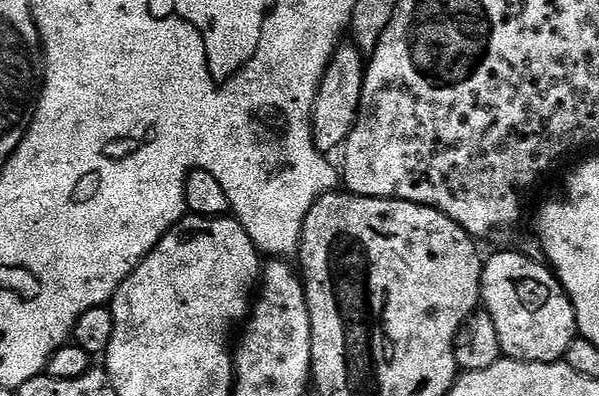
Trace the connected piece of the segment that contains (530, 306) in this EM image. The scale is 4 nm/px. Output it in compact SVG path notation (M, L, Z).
M497 252L490 260L488 257L481 270L481 304L484 311L491 314L491 322L495 322L499 346L508 359L555 364L564 361L567 346L578 339L577 315L561 281L538 260L532 260L521 252Z

